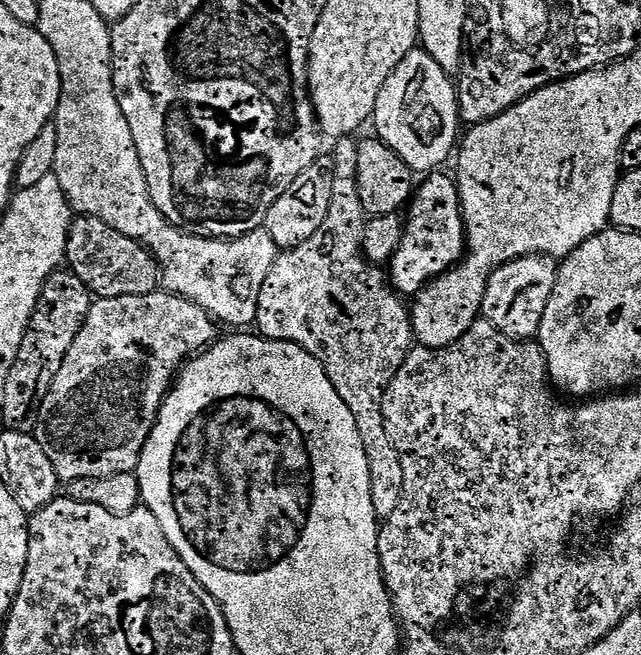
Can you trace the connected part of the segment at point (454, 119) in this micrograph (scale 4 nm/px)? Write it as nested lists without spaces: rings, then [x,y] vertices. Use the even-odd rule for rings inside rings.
[[[423,47],[413,48],[382,84],[373,112],[373,126],[376,131],[382,131],[382,134],[378,133],[379,140],[396,153],[414,174],[420,174],[420,172],[428,174],[439,169],[441,167],[439,164],[448,155],[449,157],[453,155],[458,144],[458,137],[462,132],[457,81],[446,70],[442,70],[442,66],[438,66],[438,62],[434,62],[434,58],[430,58]]]

